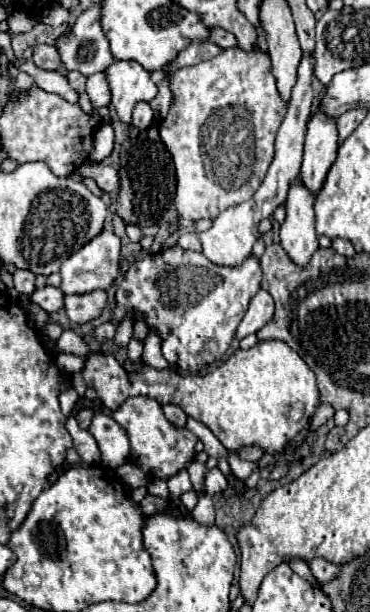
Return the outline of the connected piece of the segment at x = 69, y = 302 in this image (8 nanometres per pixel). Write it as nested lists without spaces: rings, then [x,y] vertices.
[[[97,289],[91,293],[83,293],[83,295],[65,295],[63,301],[65,301],[65,311],[67,311],[69,319],[73,323],[83,325],[101,315],[101,311],[107,303],[107,293]]]

